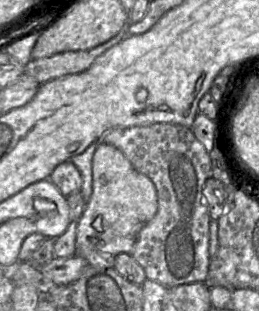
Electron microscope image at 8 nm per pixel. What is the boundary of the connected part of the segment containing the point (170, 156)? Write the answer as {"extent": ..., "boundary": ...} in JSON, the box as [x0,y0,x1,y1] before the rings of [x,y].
{"extent":[101,123,212,288],"boundary":[[[172,123],[114,128],[104,134],[101,142],[121,150],[133,167],[149,177],[155,185],[158,210],[139,232],[130,254],[144,269],[146,277],[168,288],[196,282],[204,283],[210,261],[208,247],[211,218],[202,190],[205,181],[212,177],[212,169],[209,153],[203,144],[191,128]]]}

